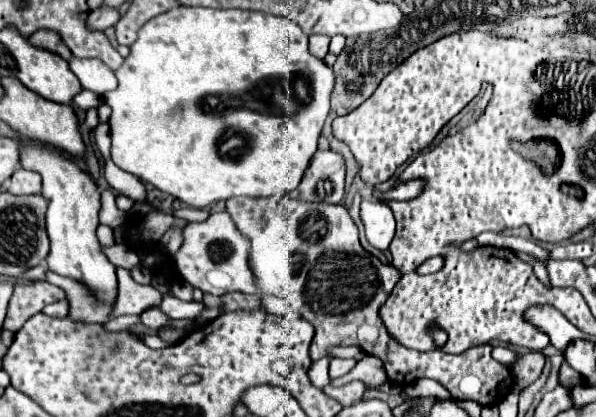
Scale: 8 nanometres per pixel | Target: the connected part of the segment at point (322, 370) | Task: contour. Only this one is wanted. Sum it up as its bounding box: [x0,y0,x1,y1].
[308,359,330,389]

